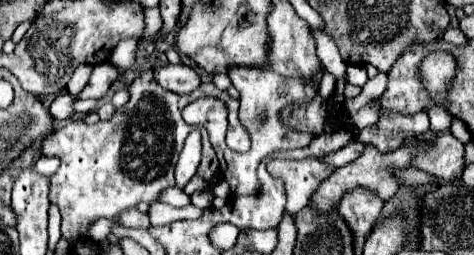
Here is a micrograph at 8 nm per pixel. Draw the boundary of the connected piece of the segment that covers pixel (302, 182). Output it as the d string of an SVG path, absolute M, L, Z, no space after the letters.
M308 157L308 159L274 159L270 163L270 173L274 177L284 181L288 203L286 211L290 215L296 215L302 207L310 203L310 197L314 195L314 189L330 175L334 173L334 165L322 163L322 159Z

